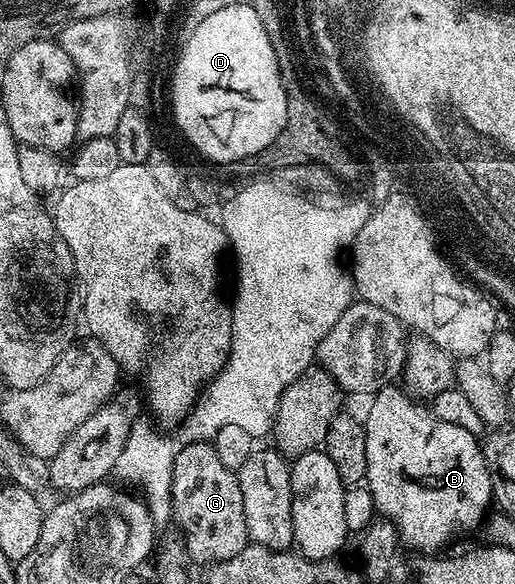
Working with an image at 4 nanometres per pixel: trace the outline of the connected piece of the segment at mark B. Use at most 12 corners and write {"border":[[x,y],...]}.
{"border":[[400,385],[363,417],[364,485],[402,547],[484,523],[482,443]]}

